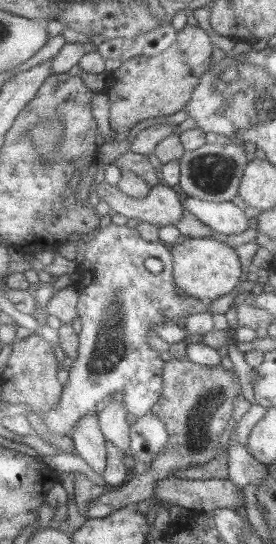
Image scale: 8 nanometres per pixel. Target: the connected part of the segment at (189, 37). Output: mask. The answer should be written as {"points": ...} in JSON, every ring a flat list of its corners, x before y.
{"points":[[187,25,177,32,176,40,156,56,127,59,108,75,105,92,110,102,109,125,115,132,129,131,140,121,172,115,185,109,202,74,212,67,214,46,204,29]]}

